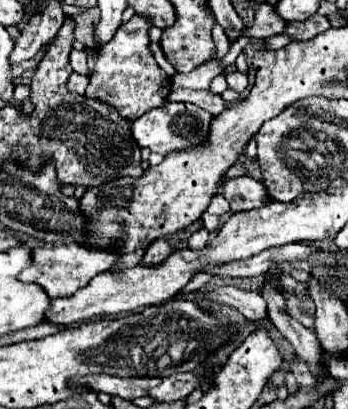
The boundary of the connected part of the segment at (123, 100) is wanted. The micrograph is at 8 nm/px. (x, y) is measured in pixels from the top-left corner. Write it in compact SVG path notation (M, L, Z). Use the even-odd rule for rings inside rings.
M134 16L126 24L122 24L118 28L118 36L114 36L114 40L110 40L110 44L106 44L106 48L102 48L102 52L98 52L96 64L90 72L88 88L86 88L88 78L72 72L68 78L70 92L84 94L84 90L86 90L86 98L100 100L100 102L112 106L126 120L128 118L136 120L138 116L146 114L150 108L162 106L166 102L166 96L170 94L172 80L156 64L152 52L148 50L148 44L150 44L148 28L150 26L152 24L144 16Z

